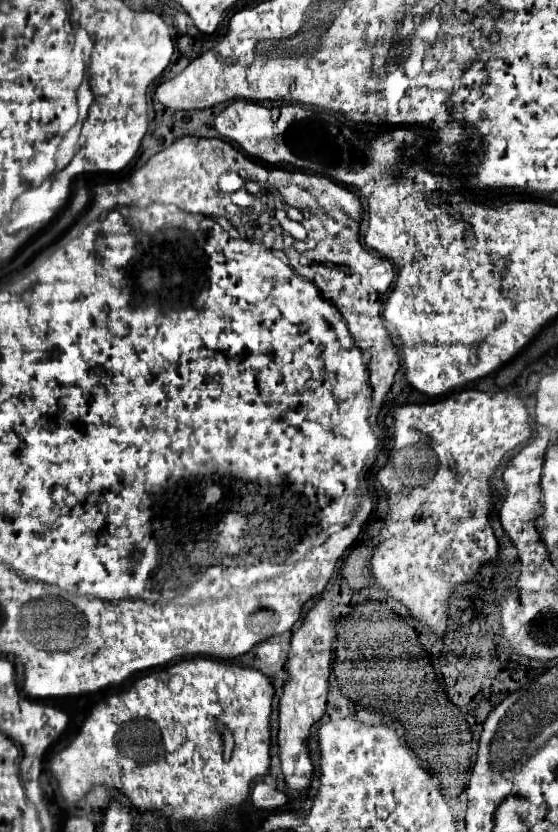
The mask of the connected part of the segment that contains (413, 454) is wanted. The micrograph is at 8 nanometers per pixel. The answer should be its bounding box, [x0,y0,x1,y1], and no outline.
[370,390,530,636]

